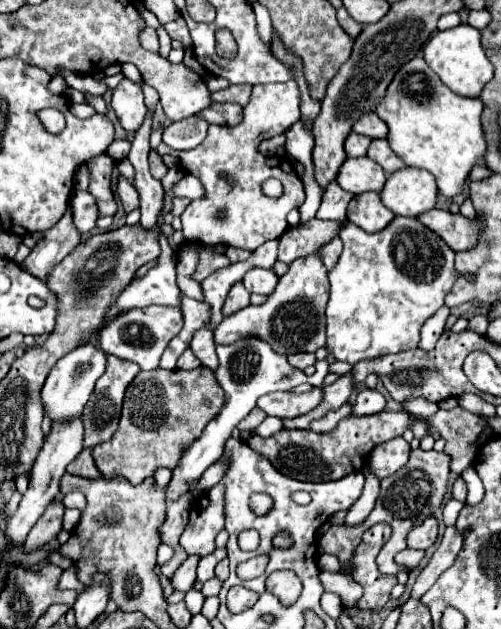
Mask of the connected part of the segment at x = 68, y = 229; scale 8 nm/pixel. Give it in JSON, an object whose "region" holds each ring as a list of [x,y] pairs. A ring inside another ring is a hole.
{"region":[[[67,211],[55,227],[45,231],[45,239],[37,243],[31,255],[23,261],[23,269],[47,283],[49,273],[55,269],[55,265],[61,263],[61,259],[65,259],[79,241],[81,237],[73,227],[71,211]]]}

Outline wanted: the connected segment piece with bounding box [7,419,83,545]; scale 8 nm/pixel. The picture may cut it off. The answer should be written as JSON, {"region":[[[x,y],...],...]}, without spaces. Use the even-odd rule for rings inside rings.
{"region":[[[73,419],[67,425],[55,423],[55,427],[51,427],[51,433],[49,433],[49,437],[47,437],[47,441],[45,441],[35,465],[33,465],[29,489],[23,493],[19,509],[15,511],[15,515],[7,523],[7,535],[13,543],[19,545],[25,541],[27,533],[31,531],[31,527],[35,525],[39,515],[45,511],[47,503],[51,503],[53,497],[59,493],[59,481],[65,473],[65,467],[79,455],[81,449],[83,449],[83,423],[81,423],[81,419]]]}

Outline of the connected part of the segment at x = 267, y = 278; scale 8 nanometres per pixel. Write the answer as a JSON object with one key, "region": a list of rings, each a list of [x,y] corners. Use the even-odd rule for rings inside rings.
{"region":[[[251,269],[243,277],[245,289],[249,293],[261,293],[261,295],[271,295],[273,289],[277,287],[277,281],[279,277],[275,275],[275,271],[269,271],[269,269]]]}

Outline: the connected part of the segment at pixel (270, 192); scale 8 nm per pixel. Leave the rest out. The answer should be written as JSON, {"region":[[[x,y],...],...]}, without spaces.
{"region":[[[270,178],[262,186],[263,193],[269,197],[280,197],[283,194],[283,187],[279,180]]]}

